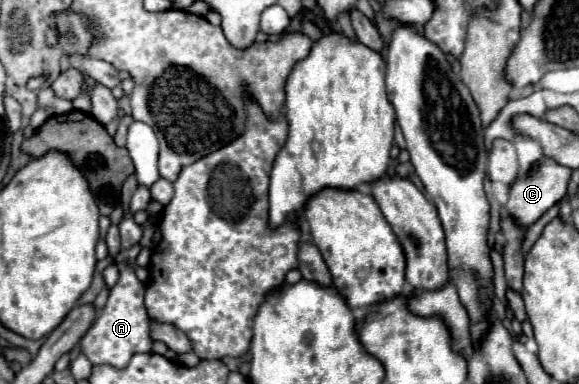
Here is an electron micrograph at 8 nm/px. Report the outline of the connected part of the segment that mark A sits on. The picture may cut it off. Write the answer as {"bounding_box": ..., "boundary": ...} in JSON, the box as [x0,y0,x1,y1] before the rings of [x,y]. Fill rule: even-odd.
{"bounding_box":[79,262,151,368],"boundary":[[[117,262],[119,280],[111,288],[109,300],[103,306],[99,318],[93,322],[89,332],[81,338],[79,348],[91,364],[109,364],[113,368],[125,368],[133,354],[149,352],[151,350],[151,336],[149,336],[149,314],[143,304],[145,284],[135,276],[135,270],[127,262]]]}

